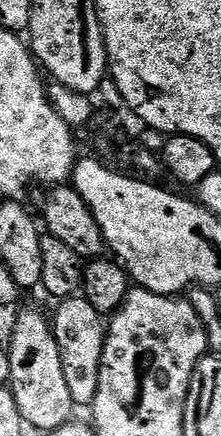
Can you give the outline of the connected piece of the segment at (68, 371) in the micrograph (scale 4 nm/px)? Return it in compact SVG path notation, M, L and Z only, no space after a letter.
M82 296L62 299L58 303L53 317L53 329L57 348L61 352L61 369L65 371L65 385L69 388L69 396L73 396L76 407L94 407L98 385L101 384L101 362L107 326L104 315L89 304L89 300Z

